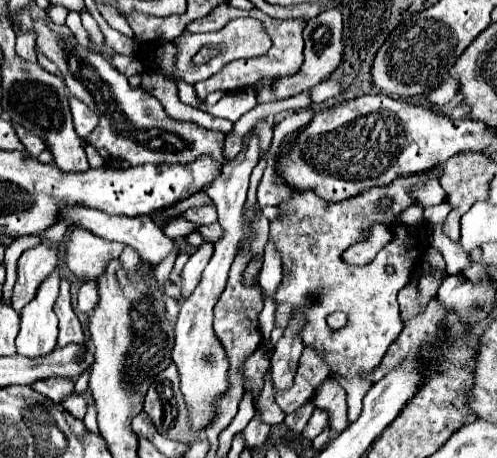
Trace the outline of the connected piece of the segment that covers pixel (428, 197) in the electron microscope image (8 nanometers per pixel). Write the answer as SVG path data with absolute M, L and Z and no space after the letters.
M428 175L424 187L416 189L416 197L418 197L418 201L420 201L420 207L424 207L424 209L430 207L430 205L438 205L438 203L442 203L442 201L446 199L444 189L440 187L438 179L432 177L432 175Z

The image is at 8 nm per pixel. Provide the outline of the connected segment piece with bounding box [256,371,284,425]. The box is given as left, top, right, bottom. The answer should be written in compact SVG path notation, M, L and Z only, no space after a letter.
M270 371L266 375L266 385L264 385L264 391L258 399L258 413L262 417L264 423L268 425L278 425L284 421L284 413L280 411L280 407L276 407L274 403L274 387L272 387L272 381L270 381Z

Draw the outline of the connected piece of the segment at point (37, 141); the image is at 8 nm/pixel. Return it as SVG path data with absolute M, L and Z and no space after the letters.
M14 127L14 129L16 129L16 135L26 145L26 149L32 157L38 157L46 149L46 143L38 135L32 135L30 131L24 131L24 127Z

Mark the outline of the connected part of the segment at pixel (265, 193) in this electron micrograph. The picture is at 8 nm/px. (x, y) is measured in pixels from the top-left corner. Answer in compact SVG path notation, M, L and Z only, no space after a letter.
M276 155L267 159L267 166L257 188L257 202L261 208L265 206L278 206L290 195L290 189L278 179L276 175Z

